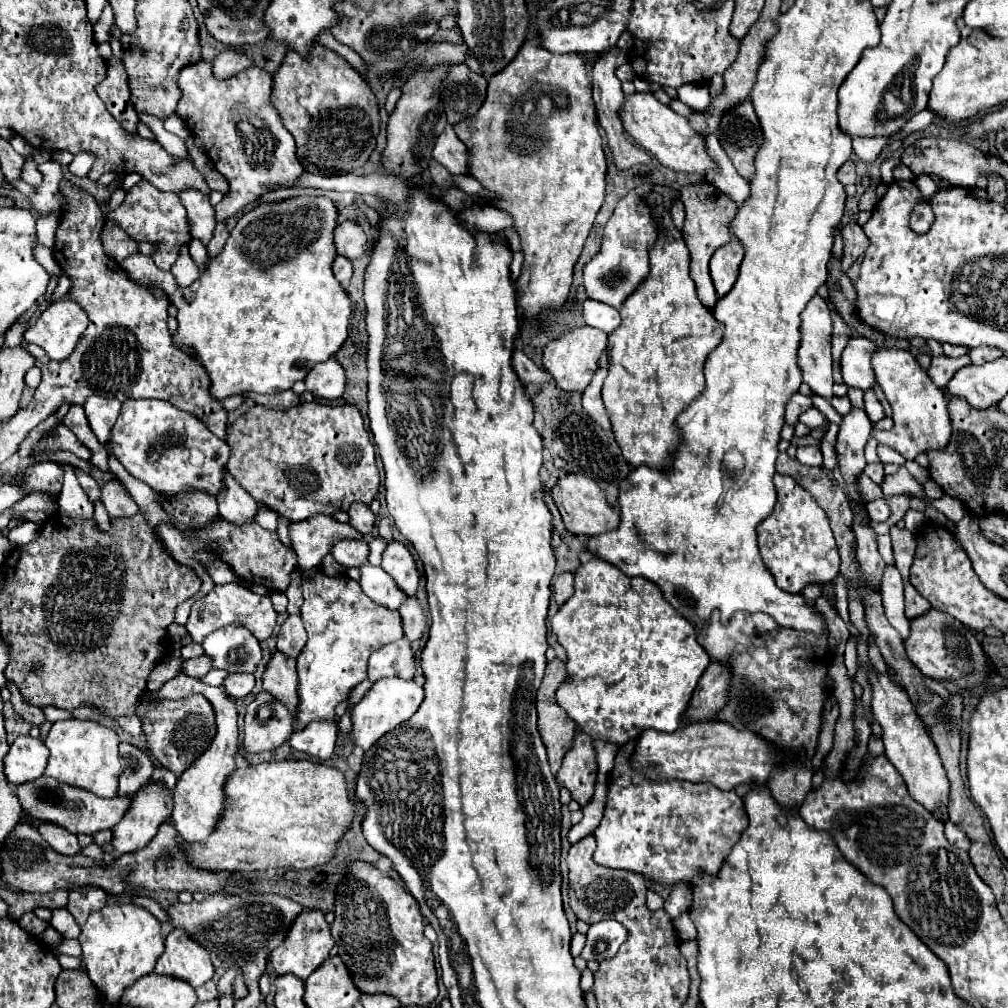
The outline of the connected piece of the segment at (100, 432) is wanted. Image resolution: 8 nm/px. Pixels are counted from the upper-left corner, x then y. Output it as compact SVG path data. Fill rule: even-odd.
M91 396L87 398L87 402L83 404L87 420L91 424L91 430L95 432L97 440L109 448L111 444L111 430L113 424L119 416L121 410L121 402L119 400L111 400L111 398L103 398L103 396Z

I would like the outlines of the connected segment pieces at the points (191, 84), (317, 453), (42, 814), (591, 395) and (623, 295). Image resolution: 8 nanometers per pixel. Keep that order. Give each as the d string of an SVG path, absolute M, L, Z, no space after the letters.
M205 60L185 66L179 72L183 96L175 114L203 142L209 160L231 186L229 196L215 206L217 222L225 222L243 206L255 204L257 196L265 192L293 186L295 178L303 174L303 166L295 156L293 136L269 102L271 82L271 74L257 66L221 80L213 76L211 64Z
M301 402L285 410L265 408L255 404L249 412L227 426L227 444L231 446L231 458L227 470L235 480L263 506L273 508L279 516L297 522L313 514L333 516L335 512L347 512L353 502L371 504L379 490L379 472L375 466L375 448L363 426L361 410L353 404L327 406L317 402Z
M41 776L27 784L19 784L17 798L29 816L45 820L45 822L53 822L69 830L71 834L95 834L99 830L111 830L115 824L119 824L119 820L123 818L129 806L129 798L123 798L121 794L105 800L87 790L79 790L77 786L55 782L55 778L47 778L47 776Z
M597 368L597 372L593 374L593 380L591 384L585 388L583 392L583 408L587 410L587 414L603 428L603 430L611 430L611 422L605 414L605 406L603 406L603 400L601 400L601 388L603 388L603 382L607 378L607 368Z
M629 190L625 198L617 204L611 220L603 230L603 244L597 256L583 270L583 284L587 296L597 302L605 302L613 308L619 308L637 288L649 272L649 250L657 238L657 224L651 218L649 204L637 196L635 190Z

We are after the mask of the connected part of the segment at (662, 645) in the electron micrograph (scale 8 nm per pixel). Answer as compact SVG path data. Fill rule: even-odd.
M591 558L589 562L585 562L585 564L581 564L577 568L577 572L575 572L575 594L553 616L551 630L557 636L559 644L567 650L567 672L569 672L569 676L561 684L561 688L557 690L557 702L559 702L559 706L579 724L579 728L583 732L587 732L595 740L607 740L607 742L613 742L613 744L619 744L619 746L623 746L631 738L637 738L647 728L661 730L661 732L675 732L681 726L683 714L685 714L685 710L689 706L691 694L693 694L693 690L695 690L695 686L697 686L703 670L707 670L707 666L711 662L711 658L705 652L705 648L697 642L695 628L685 618L681 618L675 612L675 608L663 598L663 592L659 590L657 584L653 584L647 578L641 578L641 576L629 578L621 570L617 570L617 566L611 566L609 562L603 562L601 558Z

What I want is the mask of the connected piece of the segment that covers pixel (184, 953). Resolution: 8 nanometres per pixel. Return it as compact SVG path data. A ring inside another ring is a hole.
M173 930L165 938L165 952L159 956L155 972L183 978L193 988L199 988L211 980L215 970L209 952L203 950L199 942L191 940L185 930Z

